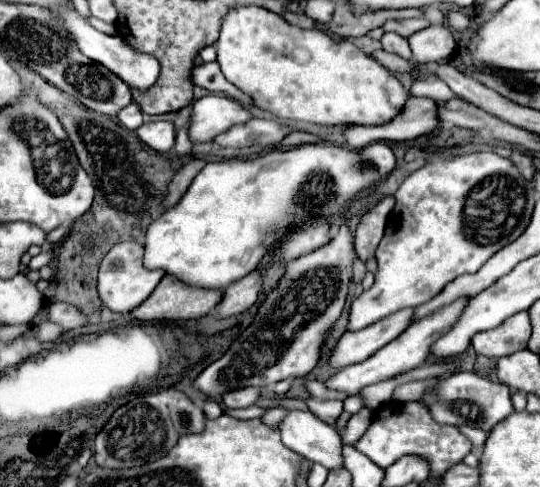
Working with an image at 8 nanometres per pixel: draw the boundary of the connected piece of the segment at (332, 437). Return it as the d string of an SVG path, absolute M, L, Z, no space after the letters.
M290 411L286 415L286 419L280 423L280 433L282 433L282 443L288 449L292 449L298 455L310 459L312 463L320 463L328 471L344 467L344 461L342 461L342 441L338 437L338 433L334 431L334 427L330 427L324 421L320 421L316 415L312 415L308 411Z

